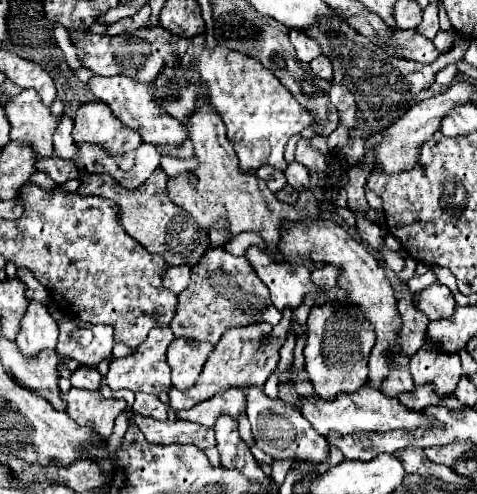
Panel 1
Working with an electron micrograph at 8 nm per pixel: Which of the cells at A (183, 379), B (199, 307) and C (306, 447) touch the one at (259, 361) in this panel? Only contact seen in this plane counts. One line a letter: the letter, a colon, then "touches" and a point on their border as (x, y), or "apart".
A: touches (197, 376)
B: touches (250, 325)
C: touches (253, 386)

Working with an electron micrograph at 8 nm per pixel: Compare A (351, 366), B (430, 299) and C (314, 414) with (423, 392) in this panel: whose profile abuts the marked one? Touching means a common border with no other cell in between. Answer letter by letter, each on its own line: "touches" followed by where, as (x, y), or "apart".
A: apart
B: apart
C: touches (408, 407)

